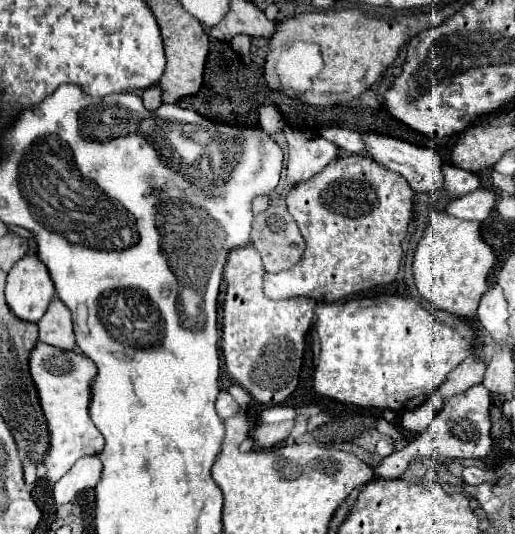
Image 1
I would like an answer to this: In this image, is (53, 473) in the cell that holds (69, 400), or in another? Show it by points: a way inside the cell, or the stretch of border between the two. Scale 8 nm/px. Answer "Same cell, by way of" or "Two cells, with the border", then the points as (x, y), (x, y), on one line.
Same cell, by way of (67, 445), (54, 472)

